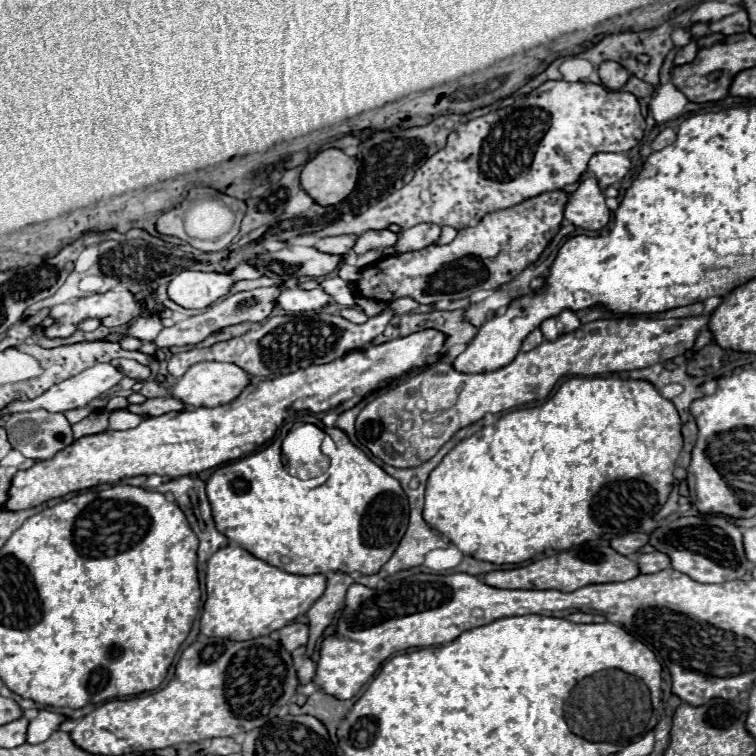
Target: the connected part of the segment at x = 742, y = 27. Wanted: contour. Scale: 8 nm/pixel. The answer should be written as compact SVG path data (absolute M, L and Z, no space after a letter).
M738 9L736 13L720 19L720 21L714 21L709 24L709 30L712 33L724 33L724 35L734 35L734 33L744 33L748 31L748 15L744 9Z

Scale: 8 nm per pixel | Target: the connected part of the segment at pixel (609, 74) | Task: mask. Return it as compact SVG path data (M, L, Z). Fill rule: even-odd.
M604 61L600 67L598 67L598 75L600 75L600 81L604 87L608 89L622 89L630 77L630 73L616 61Z

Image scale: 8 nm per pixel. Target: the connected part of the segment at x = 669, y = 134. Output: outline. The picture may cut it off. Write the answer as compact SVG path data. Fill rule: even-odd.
M666 127L666 129L662 129L662 131L658 133L658 137L652 141L652 149L654 149L654 151L664 149L666 145L672 145L674 139L676 139L676 131L670 129L670 127Z

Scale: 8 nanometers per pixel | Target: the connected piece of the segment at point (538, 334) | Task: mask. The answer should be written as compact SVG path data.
M534 329L534 331L524 339L524 343L522 343L522 351L530 351L530 349L538 347L542 341L544 341L542 331L540 331L540 329Z

